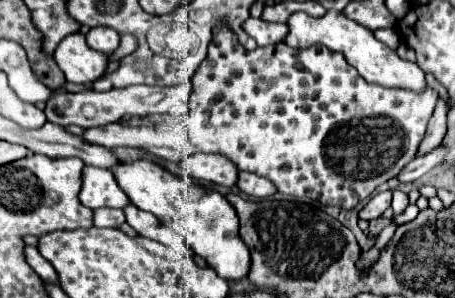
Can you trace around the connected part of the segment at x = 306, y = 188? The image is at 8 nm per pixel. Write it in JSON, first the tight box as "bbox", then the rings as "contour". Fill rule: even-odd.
{"bbox":[83,20,439,208],"contour":[[[219,20],[213,28],[207,58],[199,64],[193,76],[193,94],[191,80],[167,88],[177,88],[179,102],[189,102],[189,114],[187,104],[181,104],[181,108],[175,108],[183,112],[181,116],[169,114],[153,126],[107,124],[103,128],[85,130],[83,138],[107,148],[167,146],[183,152],[185,156],[195,152],[221,154],[227,156],[227,160],[231,160],[239,170],[255,172],[257,176],[271,180],[277,192],[305,196],[339,208],[355,208],[359,202],[369,198],[377,186],[397,176],[417,156],[417,148],[425,136],[427,122],[439,98],[439,94],[431,88],[423,94],[415,94],[401,88],[367,84],[359,72],[347,64],[341,52],[331,52],[319,44],[307,50],[297,50],[279,42],[249,52],[237,42],[235,32],[227,28],[227,20]]]}

